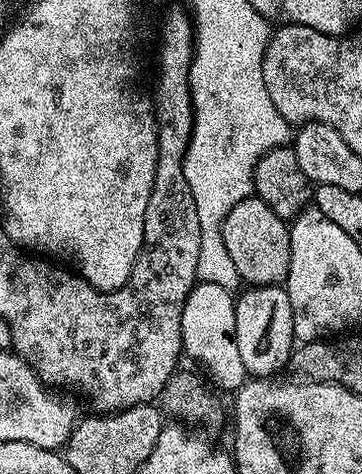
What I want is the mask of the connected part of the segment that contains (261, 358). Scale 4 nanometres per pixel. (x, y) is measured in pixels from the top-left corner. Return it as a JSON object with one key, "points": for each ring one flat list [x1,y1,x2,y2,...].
{"points":[[280,285,274,287,249,286,244,290,235,296,234,325,236,326,238,354,242,356,242,365,246,365,249,376,275,376,277,373,283,372,280,370,284,366,286,368,289,366,294,344,297,342,290,297,287,290]]}

